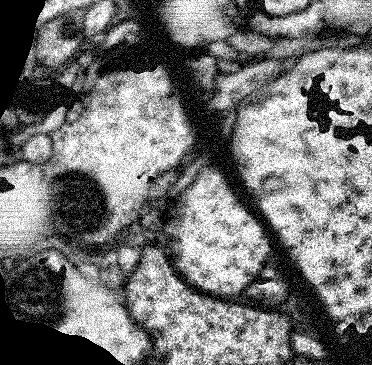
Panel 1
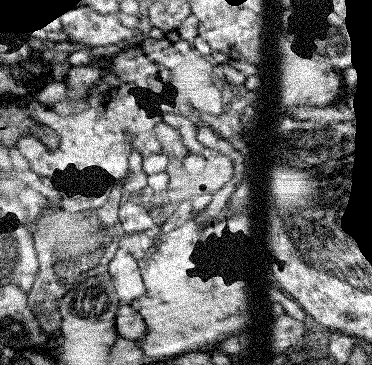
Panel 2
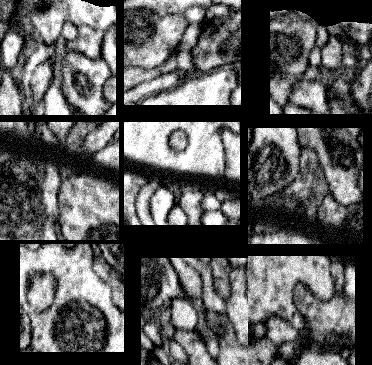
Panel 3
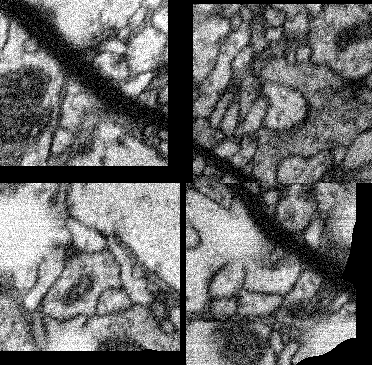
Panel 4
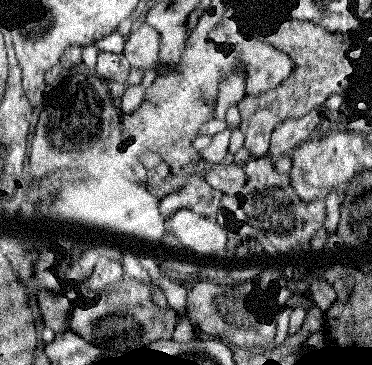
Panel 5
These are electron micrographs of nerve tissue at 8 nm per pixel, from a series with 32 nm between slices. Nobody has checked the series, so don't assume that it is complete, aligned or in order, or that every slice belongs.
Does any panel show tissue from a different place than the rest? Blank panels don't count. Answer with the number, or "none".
1

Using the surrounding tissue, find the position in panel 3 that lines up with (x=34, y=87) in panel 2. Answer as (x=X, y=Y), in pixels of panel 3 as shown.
(x=299, y=355)

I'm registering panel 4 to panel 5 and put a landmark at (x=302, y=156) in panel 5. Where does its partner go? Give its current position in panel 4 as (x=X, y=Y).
(x=287, y=192)

